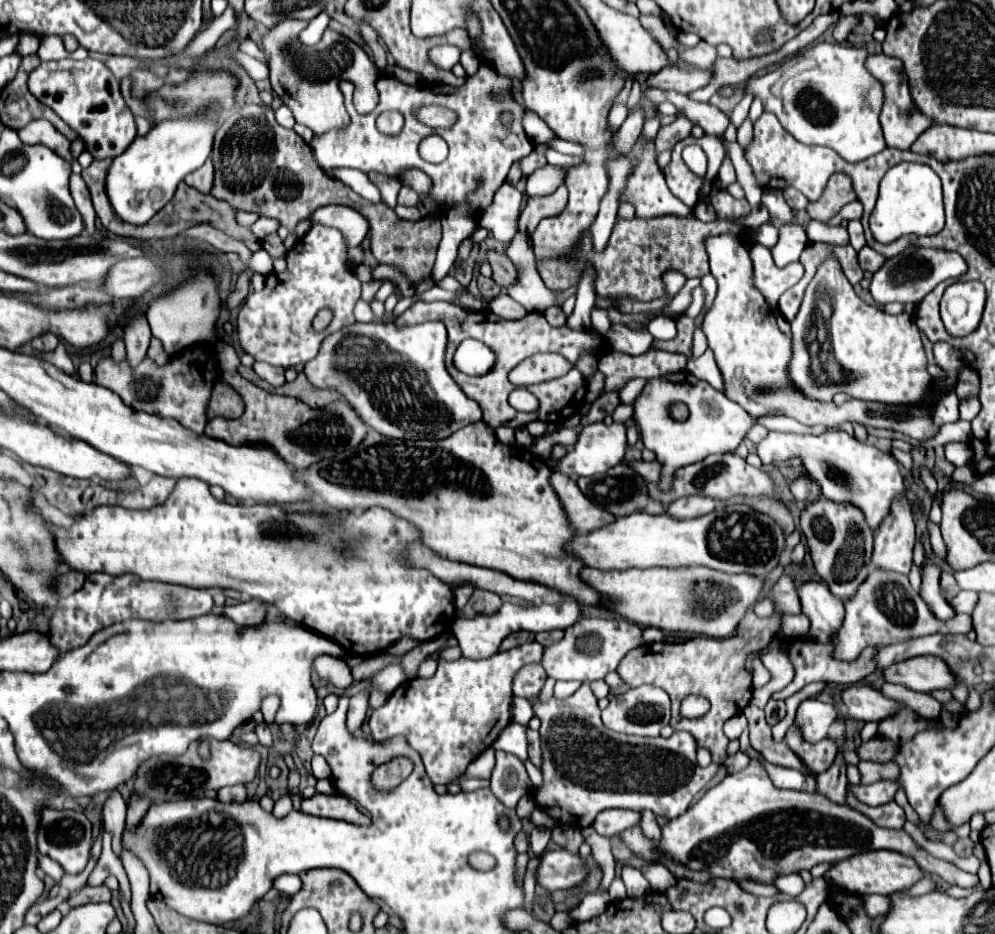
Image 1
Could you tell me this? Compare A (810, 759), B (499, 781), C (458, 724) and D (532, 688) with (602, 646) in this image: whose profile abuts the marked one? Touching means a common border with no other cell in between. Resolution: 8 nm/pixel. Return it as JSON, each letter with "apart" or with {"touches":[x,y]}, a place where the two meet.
{"A":"apart","B":"apart","C":{"touches":[542,654]},"D":{"touches":[543,669]}}

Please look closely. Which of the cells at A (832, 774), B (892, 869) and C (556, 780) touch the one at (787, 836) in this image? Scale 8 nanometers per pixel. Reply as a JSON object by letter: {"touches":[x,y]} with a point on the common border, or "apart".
{"A":{"touches":[831,799]},"B":{"touches":[886,849]},"C":{"touches":[679,815]}}

